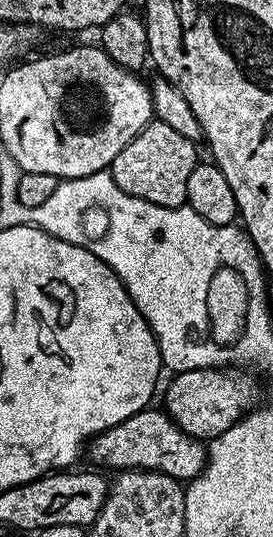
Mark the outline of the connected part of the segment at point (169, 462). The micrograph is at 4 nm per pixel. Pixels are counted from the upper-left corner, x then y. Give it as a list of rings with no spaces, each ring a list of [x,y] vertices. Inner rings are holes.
[[[145,409],[126,417],[118,425],[106,429],[87,444],[86,455],[93,459],[95,466],[116,467],[117,472],[129,469],[160,471],[181,481],[191,481],[204,470],[206,447],[199,439],[188,435],[163,410]]]

